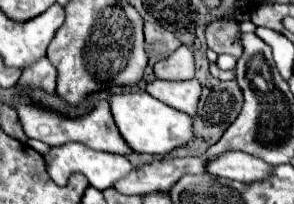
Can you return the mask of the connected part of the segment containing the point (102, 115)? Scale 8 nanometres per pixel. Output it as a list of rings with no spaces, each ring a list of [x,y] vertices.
[[[22,96],[16,104],[16,112],[18,112],[18,118],[24,126],[26,136],[42,140],[48,146],[64,146],[70,142],[80,142],[80,144],[84,144],[92,150],[100,150],[100,152],[112,152],[112,154],[120,154],[120,156],[134,154],[132,148],[128,148],[128,144],[124,144],[124,138],[120,136],[120,130],[116,128],[116,122],[112,120],[112,112],[108,108],[108,102],[100,102],[88,116],[70,120],[70,118],[62,118],[58,114],[50,114],[42,108],[34,106],[26,96]]]

